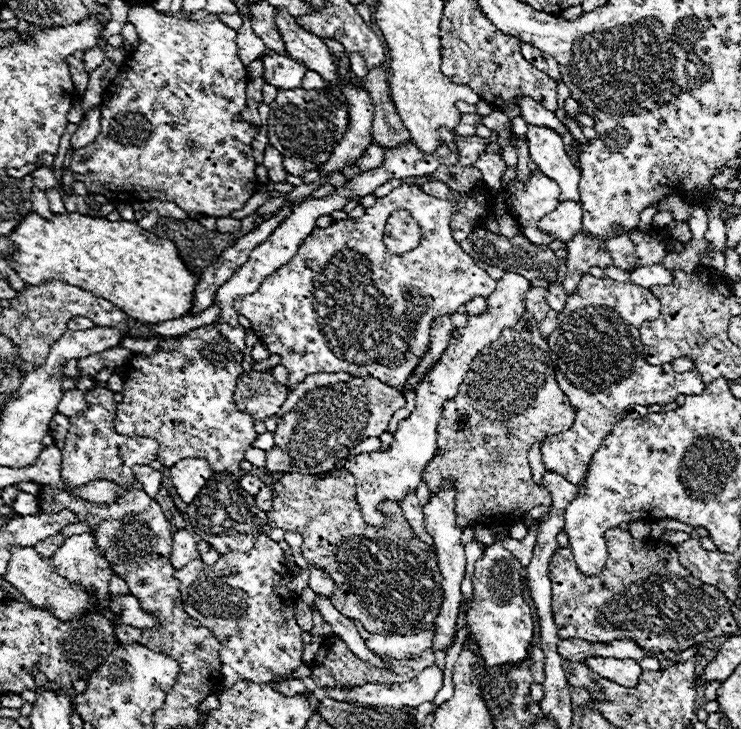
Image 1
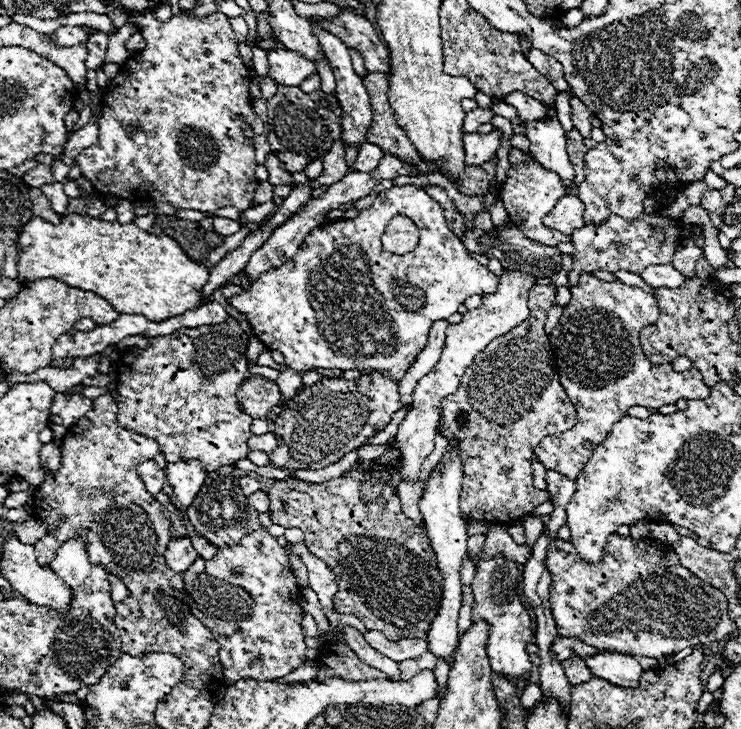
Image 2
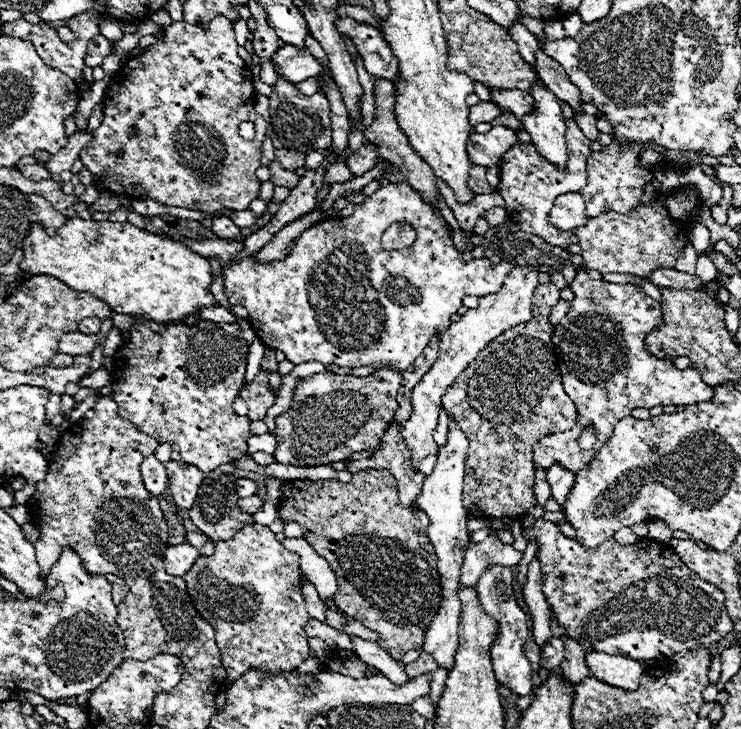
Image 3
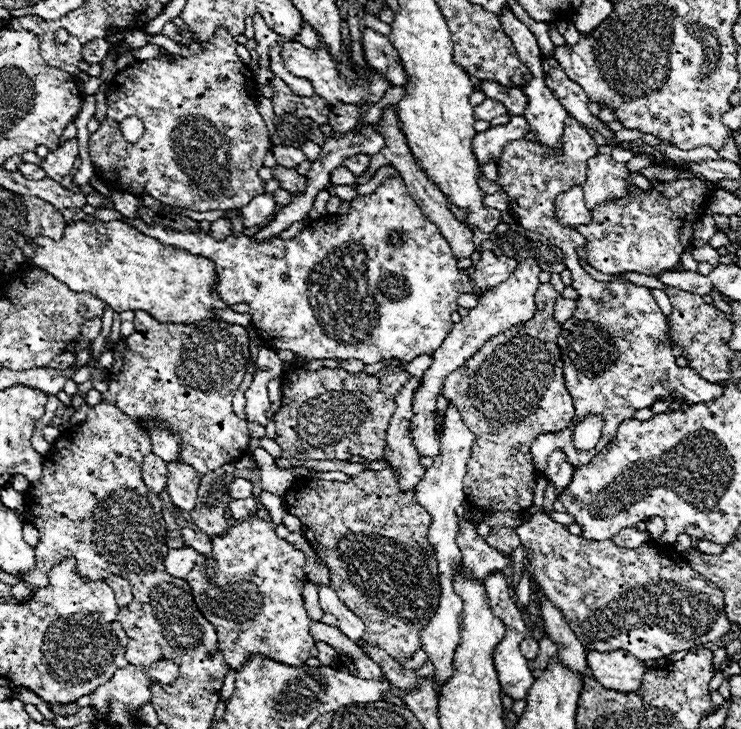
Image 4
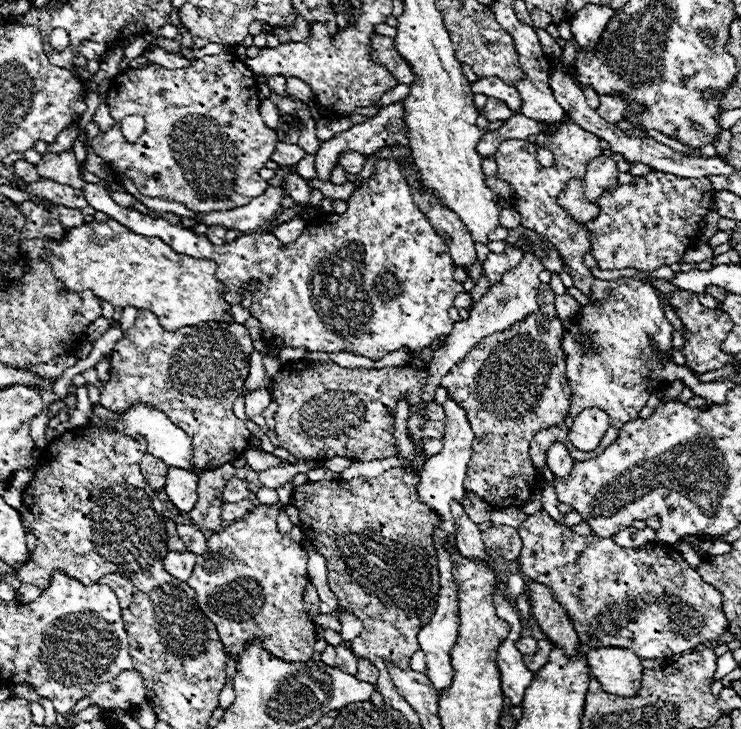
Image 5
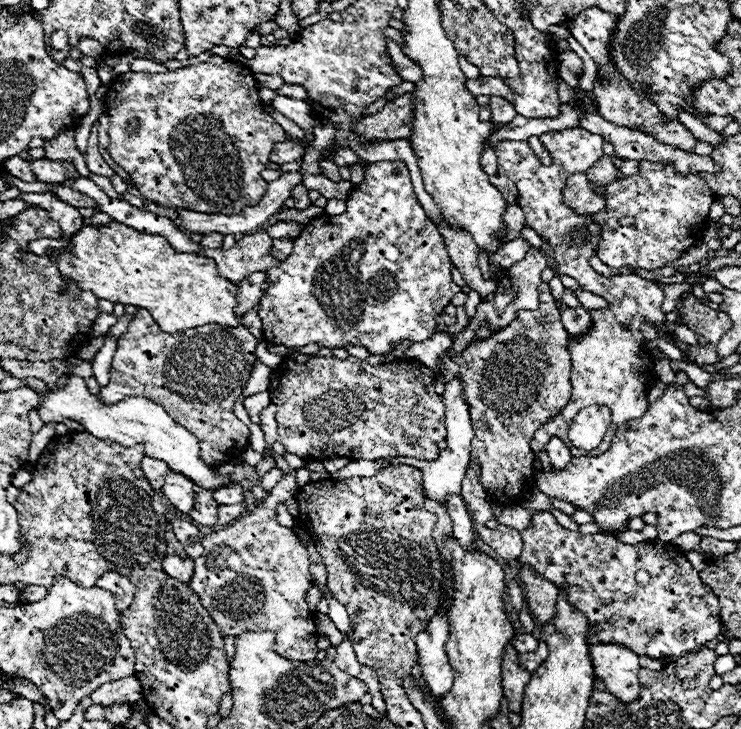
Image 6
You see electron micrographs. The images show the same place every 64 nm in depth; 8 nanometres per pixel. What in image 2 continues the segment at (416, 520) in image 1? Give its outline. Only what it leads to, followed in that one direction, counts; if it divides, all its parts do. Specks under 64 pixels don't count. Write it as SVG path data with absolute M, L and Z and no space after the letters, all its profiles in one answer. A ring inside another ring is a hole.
M404 480L404 482L400 482L398 496L400 496L402 510L406 512L406 516L410 516L412 520L422 520L422 512L418 510L418 500L422 496L420 480L414 480L414 482Z

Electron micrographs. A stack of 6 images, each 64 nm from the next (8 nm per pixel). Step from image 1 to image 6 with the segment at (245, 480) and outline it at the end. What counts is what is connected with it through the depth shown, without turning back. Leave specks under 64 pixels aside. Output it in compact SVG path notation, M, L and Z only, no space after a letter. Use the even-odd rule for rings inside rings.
M240 482L232 484L232 488L220 488L214 492L214 500L222 506L222 504L238 504L244 500L244 488Z

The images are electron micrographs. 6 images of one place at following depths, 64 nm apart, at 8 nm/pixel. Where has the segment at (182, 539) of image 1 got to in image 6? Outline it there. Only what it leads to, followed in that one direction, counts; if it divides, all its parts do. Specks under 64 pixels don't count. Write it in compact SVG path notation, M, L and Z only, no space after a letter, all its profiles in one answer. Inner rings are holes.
M172 554L172 556L166 556L162 560L162 570L170 578L174 578L174 580L178 580L182 584L188 584L190 578L192 578L192 572L194 572L194 562L188 560L188 558L180 558L180 556Z

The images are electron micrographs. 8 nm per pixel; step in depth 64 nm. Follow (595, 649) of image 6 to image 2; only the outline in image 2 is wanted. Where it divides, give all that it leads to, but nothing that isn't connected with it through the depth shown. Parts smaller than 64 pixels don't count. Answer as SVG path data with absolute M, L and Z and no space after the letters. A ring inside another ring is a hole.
M594 654L584 660L596 678L622 688L638 688L638 680L644 672L636 658L624 654Z

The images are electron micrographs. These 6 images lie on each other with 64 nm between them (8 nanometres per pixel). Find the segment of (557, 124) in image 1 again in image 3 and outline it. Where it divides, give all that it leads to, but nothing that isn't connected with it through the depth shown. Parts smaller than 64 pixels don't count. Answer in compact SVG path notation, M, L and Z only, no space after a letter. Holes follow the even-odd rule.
M490 88L490 96L492 96L492 102L510 110L518 120L522 120L532 110L532 104L534 104L532 96L528 92L520 92L520 90Z

